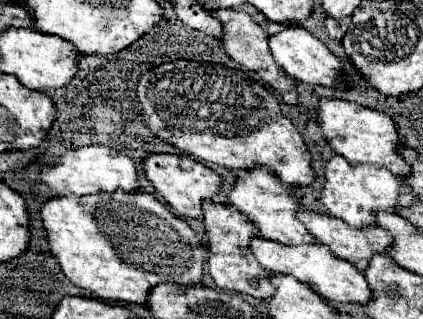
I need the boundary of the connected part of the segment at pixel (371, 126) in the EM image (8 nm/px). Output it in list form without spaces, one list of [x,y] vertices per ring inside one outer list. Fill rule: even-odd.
[[[322,100],[318,108],[320,130],[328,144],[348,162],[364,162],[388,168],[394,176],[406,176],[406,162],[398,152],[400,138],[388,114],[344,100]]]

